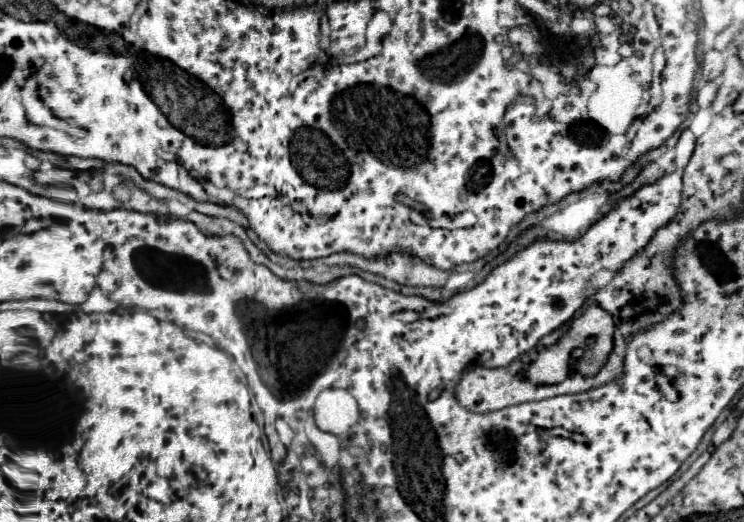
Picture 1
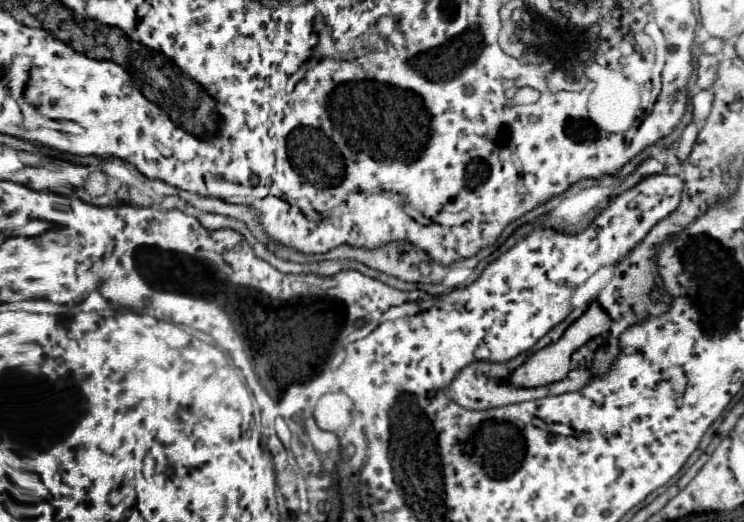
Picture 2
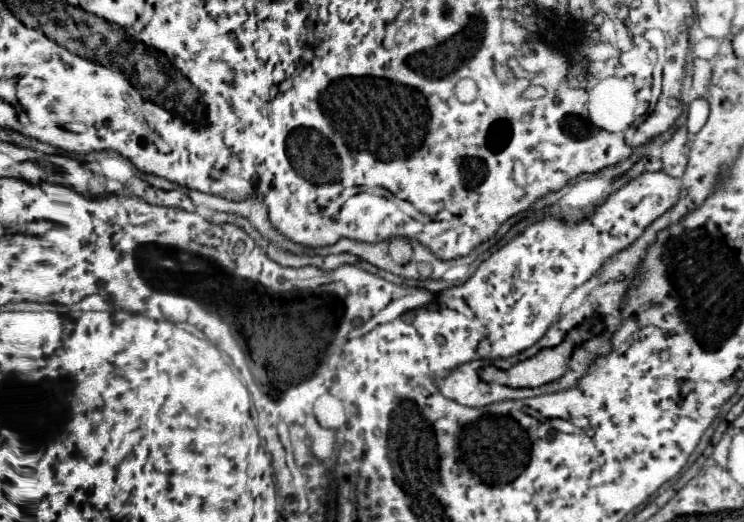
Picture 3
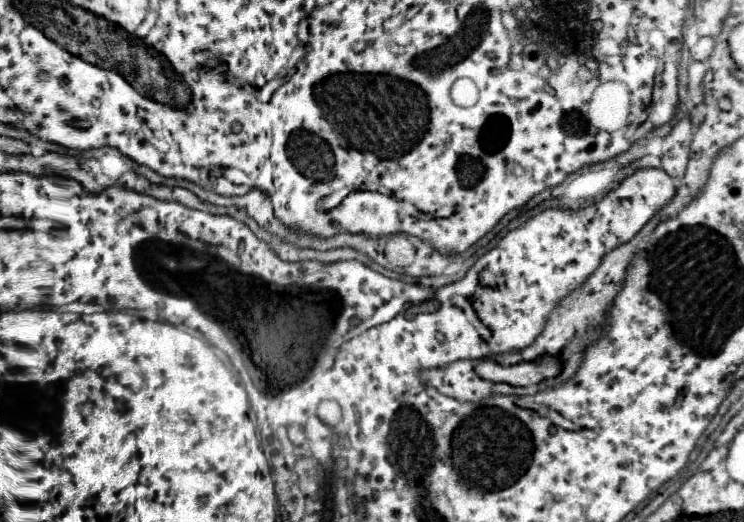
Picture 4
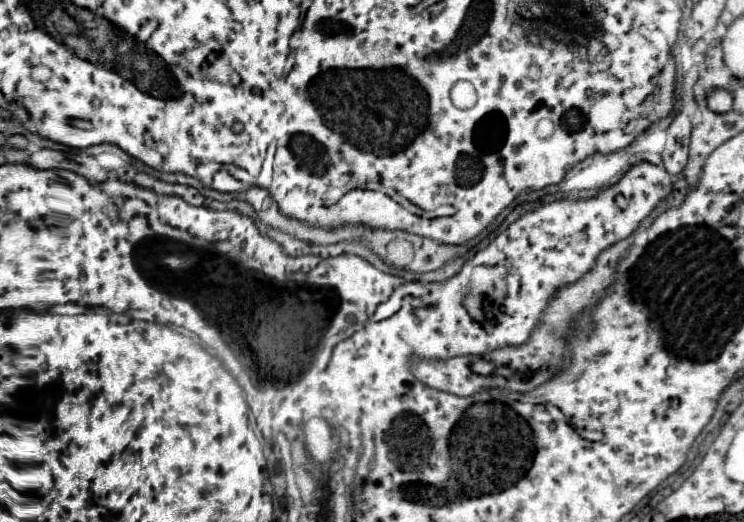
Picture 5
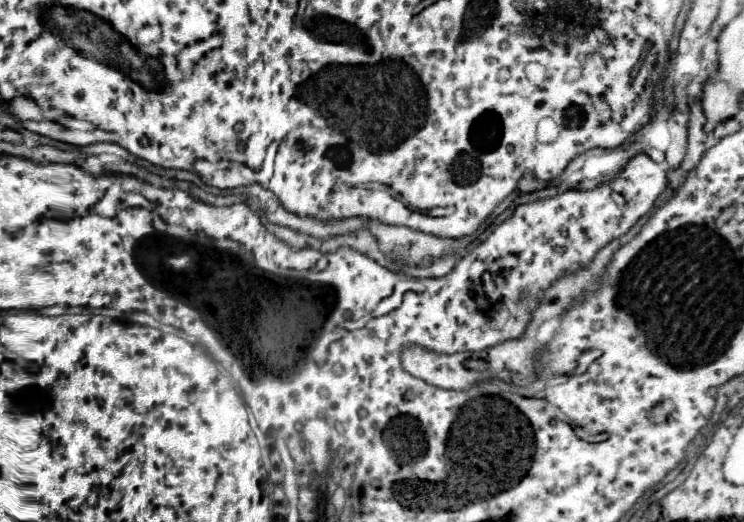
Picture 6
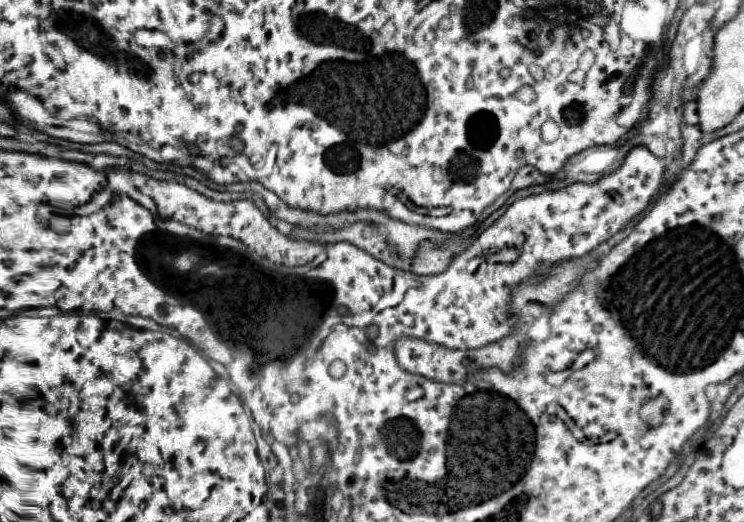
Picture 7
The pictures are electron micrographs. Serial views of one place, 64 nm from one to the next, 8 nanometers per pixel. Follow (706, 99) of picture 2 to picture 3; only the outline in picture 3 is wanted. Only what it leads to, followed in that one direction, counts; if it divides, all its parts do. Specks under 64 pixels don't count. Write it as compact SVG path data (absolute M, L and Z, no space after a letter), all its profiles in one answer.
M696 98L692 104L690 104L690 110L688 110L688 122L686 122L686 130L690 136L694 136L708 120L708 114L710 114L710 106L708 106L708 100L706 98Z

